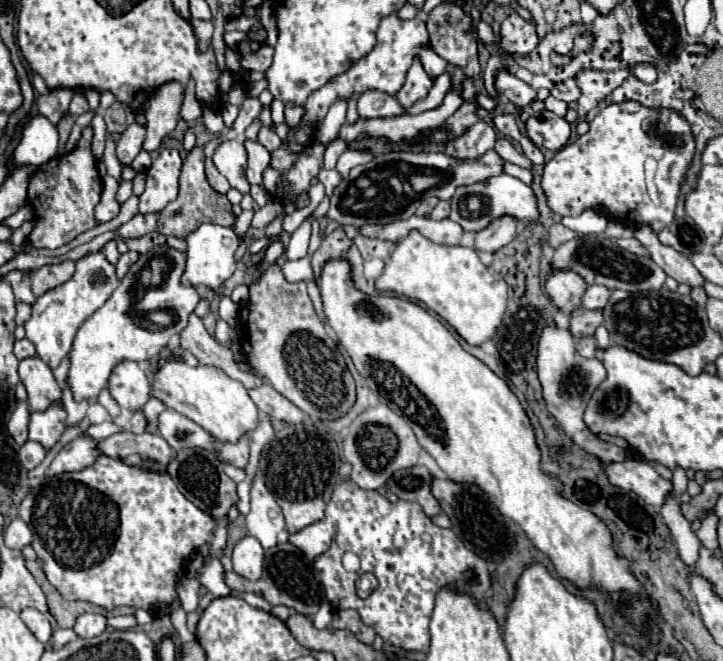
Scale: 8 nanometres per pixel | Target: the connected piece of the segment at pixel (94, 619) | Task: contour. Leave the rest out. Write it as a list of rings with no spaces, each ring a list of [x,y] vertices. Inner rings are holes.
[[[84,613],[76,619],[74,631],[78,637],[96,637],[102,631],[108,629],[106,617],[104,615],[96,615],[96,613]]]

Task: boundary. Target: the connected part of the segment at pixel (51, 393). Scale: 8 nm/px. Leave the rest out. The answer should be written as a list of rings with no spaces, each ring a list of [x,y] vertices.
[[[38,357],[20,361],[20,381],[26,385],[28,403],[34,411],[46,411],[52,403],[62,401],[62,389],[52,375],[52,369]]]

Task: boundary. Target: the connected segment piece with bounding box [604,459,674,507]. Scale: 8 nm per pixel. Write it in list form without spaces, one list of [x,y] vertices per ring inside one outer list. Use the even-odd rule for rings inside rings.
[[[626,459],[622,463],[604,465],[604,471],[616,487],[634,491],[646,503],[662,507],[668,495],[674,493],[674,487],[668,479],[662,479],[652,465],[638,459]]]

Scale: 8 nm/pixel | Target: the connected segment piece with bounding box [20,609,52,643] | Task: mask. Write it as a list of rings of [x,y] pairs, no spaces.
[[[24,609],[20,613],[20,617],[26,623],[26,627],[38,637],[38,641],[48,643],[50,635],[52,635],[52,627],[50,627],[50,621],[40,611],[36,611],[36,609]]]

